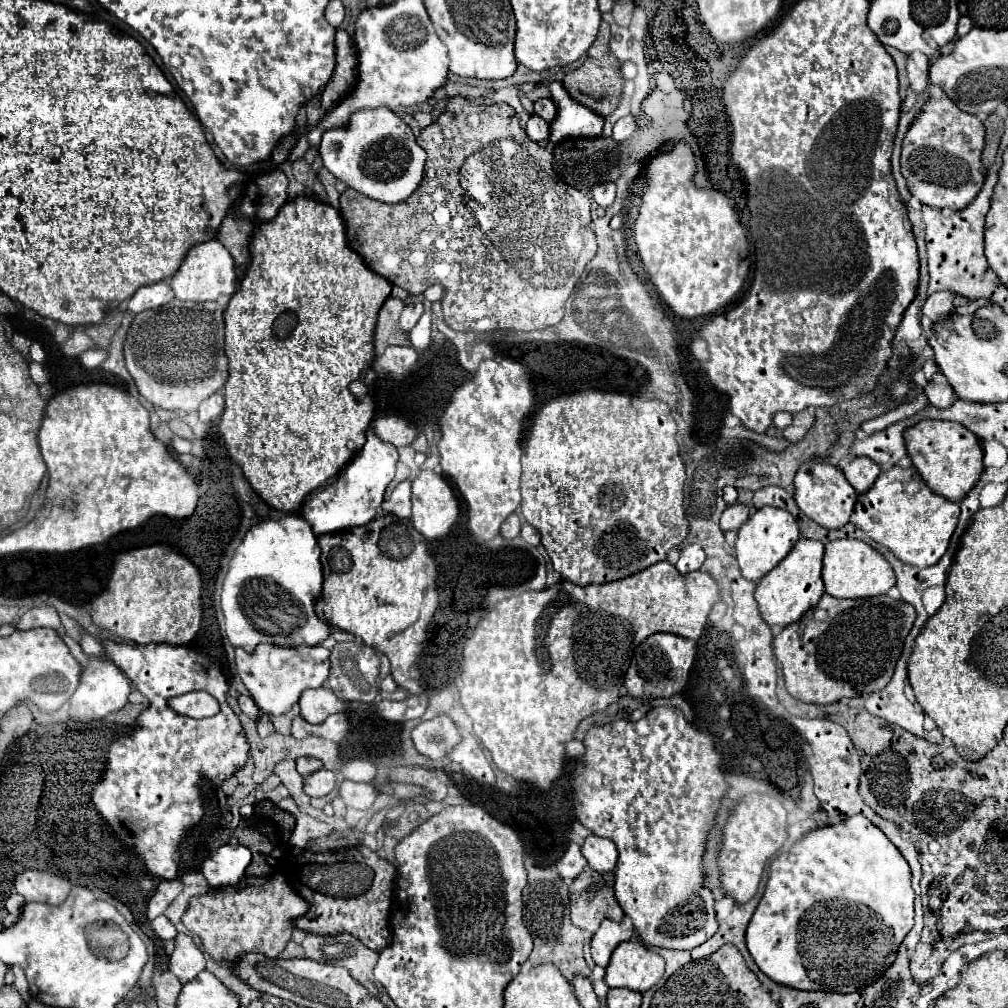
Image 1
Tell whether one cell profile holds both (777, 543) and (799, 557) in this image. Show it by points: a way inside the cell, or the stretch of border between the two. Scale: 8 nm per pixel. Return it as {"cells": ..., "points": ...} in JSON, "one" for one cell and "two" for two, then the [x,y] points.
{"cells":"two","points":[[756,582],[759,582],[769,571],[772,571],[783,561],[802,536]]}

